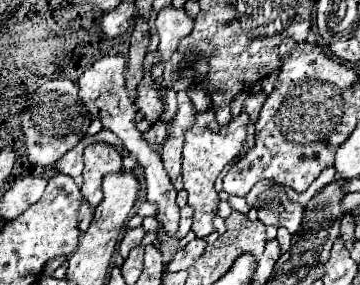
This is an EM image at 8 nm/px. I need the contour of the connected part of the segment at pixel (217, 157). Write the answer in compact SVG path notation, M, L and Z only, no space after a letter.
M240 113L230 121L228 127L210 127L210 125L194 125L190 131L186 131L184 149L182 149L182 175L184 175L184 189L188 191L188 205L194 209L192 217L192 231L196 237L206 237L214 233L212 217L218 209L218 193L214 191L214 181L220 175L220 171L242 153L246 131L250 125L250 117L246 113Z

